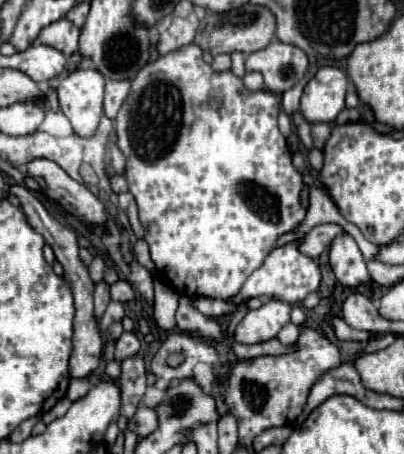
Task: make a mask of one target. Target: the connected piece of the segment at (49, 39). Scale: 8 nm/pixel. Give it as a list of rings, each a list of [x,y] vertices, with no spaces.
[[[59,19],[55,23],[51,23],[49,27],[45,27],[39,33],[39,43],[49,45],[59,49],[61,53],[65,53],[67,57],[71,57],[77,51],[77,39],[79,39],[79,29],[69,21],[69,19]]]

